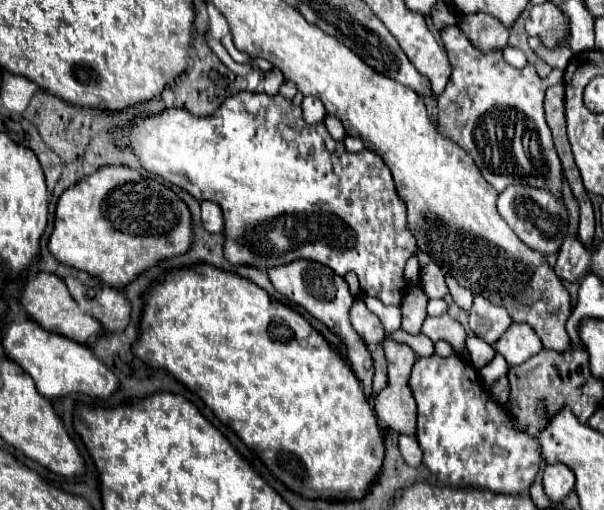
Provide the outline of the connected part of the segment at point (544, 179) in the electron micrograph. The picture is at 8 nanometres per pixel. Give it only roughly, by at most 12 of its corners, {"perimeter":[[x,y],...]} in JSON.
{"perimeter":[[441,31],[453,65],[439,131],[501,193],[561,197],[533,65]]}

